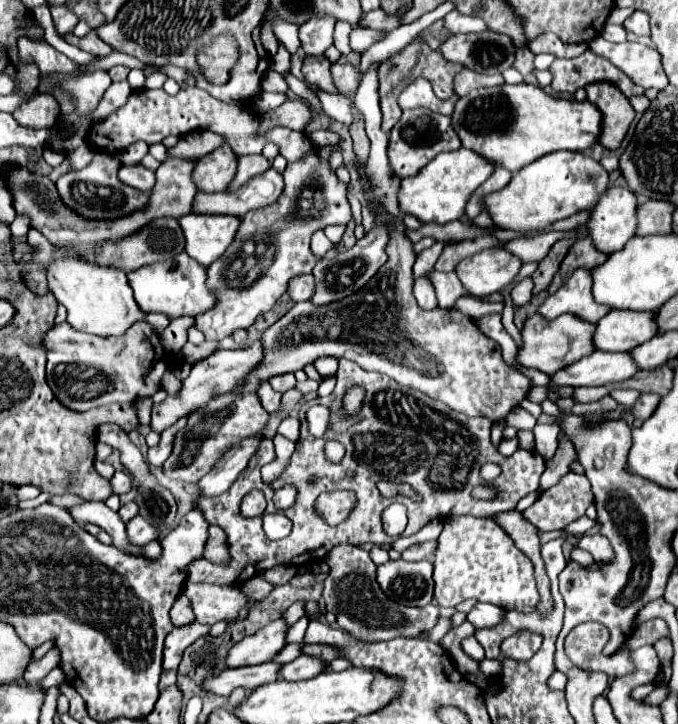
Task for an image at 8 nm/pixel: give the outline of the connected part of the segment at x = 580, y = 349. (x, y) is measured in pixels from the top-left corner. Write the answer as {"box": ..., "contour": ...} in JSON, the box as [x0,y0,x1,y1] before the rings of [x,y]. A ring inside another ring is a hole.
{"box":[518,314,596,376],"contour":[[[536,314],[532,318],[526,320],[526,326],[522,330],[522,348],[518,350],[518,362],[522,366],[528,366],[528,368],[538,368],[542,370],[544,374],[552,376],[556,374],[558,370],[578,362],[580,358],[592,354],[596,350],[594,346],[594,330],[596,330],[596,324],[590,324],[590,322],[584,322],[580,320],[578,316],[572,316],[572,314],[564,314],[560,318],[556,318],[554,322]]]}

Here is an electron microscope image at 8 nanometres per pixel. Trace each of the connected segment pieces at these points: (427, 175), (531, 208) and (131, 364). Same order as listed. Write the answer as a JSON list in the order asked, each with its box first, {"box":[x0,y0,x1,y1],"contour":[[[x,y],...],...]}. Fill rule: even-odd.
[{"box":[398,148,496,224],"contour":[[[468,148],[438,154],[428,166],[424,166],[424,170],[420,170],[420,174],[402,180],[402,188],[398,194],[400,210],[402,214],[414,214],[422,222],[446,224],[458,220],[464,216],[466,202],[470,200],[472,192],[480,184],[484,184],[494,170],[496,170],[494,162],[486,160],[484,156]]]},{"box":[486,152,608,230],"contour":[[[552,152],[544,158],[532,162],[532,166],[516,172],[508,188],[490,194],[486,202],[486,210],[490,212],[494,224],[504,230],[540,230],[556,220],[568,218],[580,210],[592,210],[600,196],[608,188],[608,172],[590,156],[582,152]]]},{"box":[44,322,168,412],"contour":[[[64,322],[64,326],[54,326],[48,330],[48,336],[44,336],[44,346],[48,350],[48,368],[46,368],[48,384],[52,386],[52,392],[56,394],[56,398],[64,406],[76,412],[86,412],[112,402],[134,404],[140,398],[150,398],[162,388],[162,376],[168,370],[168,358],[166,358],[160,334],[148,322],[136,322],[136,326],[132,326],[120,338],[92,336],[92,334],[74,330],[72,326]]]}]

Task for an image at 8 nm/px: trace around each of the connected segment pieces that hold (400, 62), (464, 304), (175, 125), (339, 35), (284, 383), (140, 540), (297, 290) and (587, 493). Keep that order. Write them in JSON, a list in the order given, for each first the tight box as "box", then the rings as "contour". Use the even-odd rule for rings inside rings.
[{"box":[380,42,462,132],"contour":[[[410,42],[402,52],[398,52],[394,58],[390,58],[388,62],[380,64],[380,106],[382,106],[382,114],[384,114],[384,130],[390,132],[400,116],[400,108],[396,104],[398,94],[404,90],[404,86],[408,86],[408,82],[412,82],[414,78],[422,76],[428,78],[432,82],[434,94],[440,100],[448,100],[454,94],[454,76],[462,70],[462,64],[456,62],[448,62],[444,56],[438,56],[436,50],[430,50],[424,42]]]},{"box":[454,296,504,318],"contour":[[[464,296],[464,298],[458,298],[458,302],[456,302],[454,308],[460,310],[462,314],[466,314],[466,316],[480,318],[480,316],[484,316],[484,314],[492,314],[492,312],[502,314],[504,304],[486,304],[486,302],[482,302],[482,300],[476,300],[476,298]]]},{"box":[90,88,314,190],"contour":[[[162,88],[160,90],[138,90],[138,92],[133,92],[126,104],[113,112],[110,118],[106,118],[104,122],[96,122],[92,126],[90,144],[98,152],[104,150],[104,152],[112,154],[112,152],[124,150],[126,146],[130,146],[136,140],[154,144],[154,142],[162,142],[170,134],[188,134],[196,128],[198,130],[214,130],[226,137],[226,142],[238,155],[254,154],[254,156],[238,156],[236,180],[228,188],[228,190],[236,190],[246,180],[250,180],[270,168],[268,160],[260,154],[267,142],[274,142],[278,146],[278,152],[288,162],[302,160],[314,148],[314,142],[302,132],[294,132],[288,128],[274,128],[265,134],[258,135],[259,127],[258,118],[254,118],[248,110],[242,110],[238,104],[224,104],[224,102],[212,98],[202,88],[184,88],[176,96],[168,96]]]},{"box":[334,22,352,56],"contour":[[[336,22],[336,30],[334,30],[334,46],[338,48],[338,52],[342,56],[348,56],[352,52],[350,44],[348,44],[348,34],[350,34],[352,26],[348,26],[346,22]]]},{"box":[270,372,296,392],"contour":[[[290,372],[290,374],[282,374],[282,376],[276,376],[270,380],[270,386],[276,390],[276,392],[286,392],[290,388],[296,386],[296,376]]]},{"box":[126,516,158,546],"contour":[[[142,516],[132,518],[126,526],[128,526],[128,536],[132,538],[132,544],[142,546],[142,544],[148,544],[152,540],[158,540],[158,530],[152,524],[148,524]]]},{"box":[288,274,314,302],"contour":[[[306,274],[306,276],[300,276],[300,278],[292,278],[288,294],[292,296],[294,302],[312,298],[312,294],[314,294],[314,276]]]},{"box":[522,472,594,532],"contour":[[[568,472],[556,486],[540,492],[538,500],[526,508],[522,516],[540,532],[562,530],[572,520],[584,516],[592,502],[594,498],[588,478],[584,474]]]}]

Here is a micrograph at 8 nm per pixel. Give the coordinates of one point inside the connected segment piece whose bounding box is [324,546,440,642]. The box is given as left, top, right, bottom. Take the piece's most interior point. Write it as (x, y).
(363, 611)

